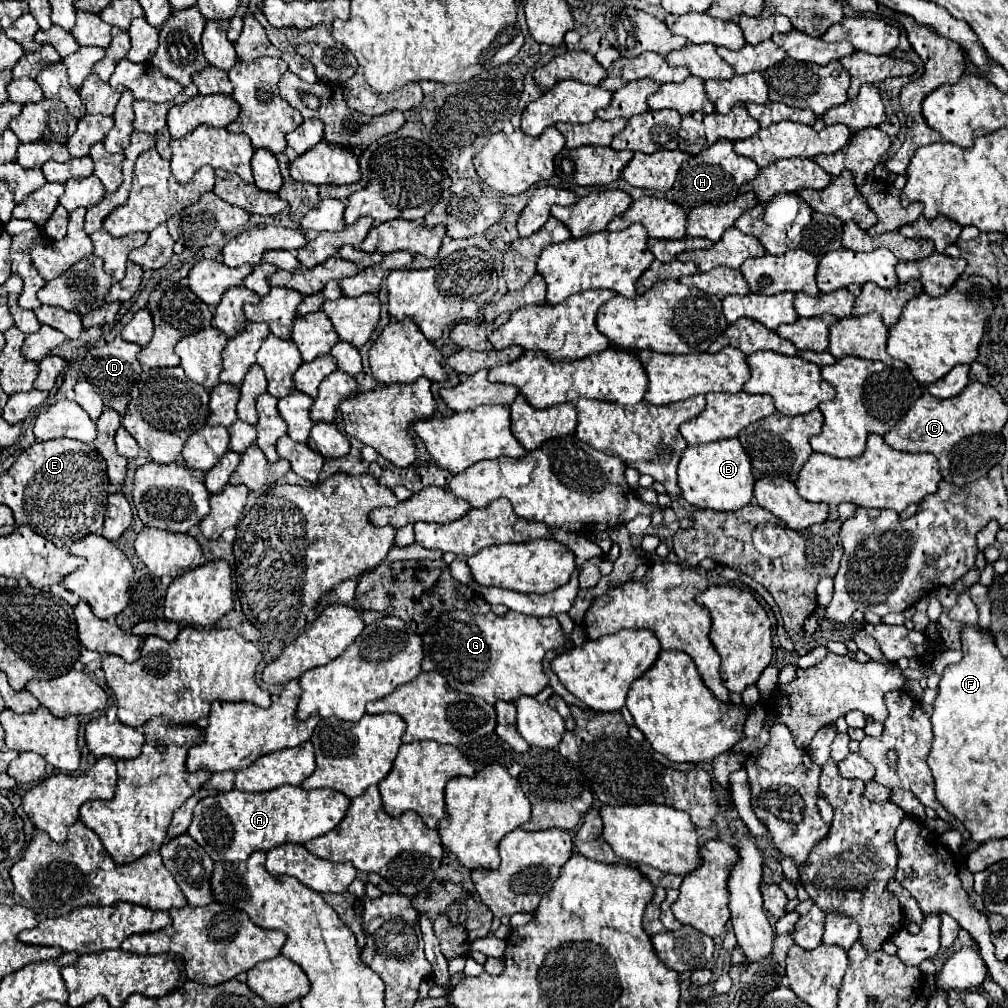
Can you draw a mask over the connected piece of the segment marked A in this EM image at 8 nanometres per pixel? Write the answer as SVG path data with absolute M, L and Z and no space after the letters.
M284 785L266 793L242 793L238 789L204 797L194 807L188 835L206 847L214 863L246 861L254 851L270 851L284 843L304 845L314 837L332 831L350 805L350 799L332 789L304 791L302 787Z

